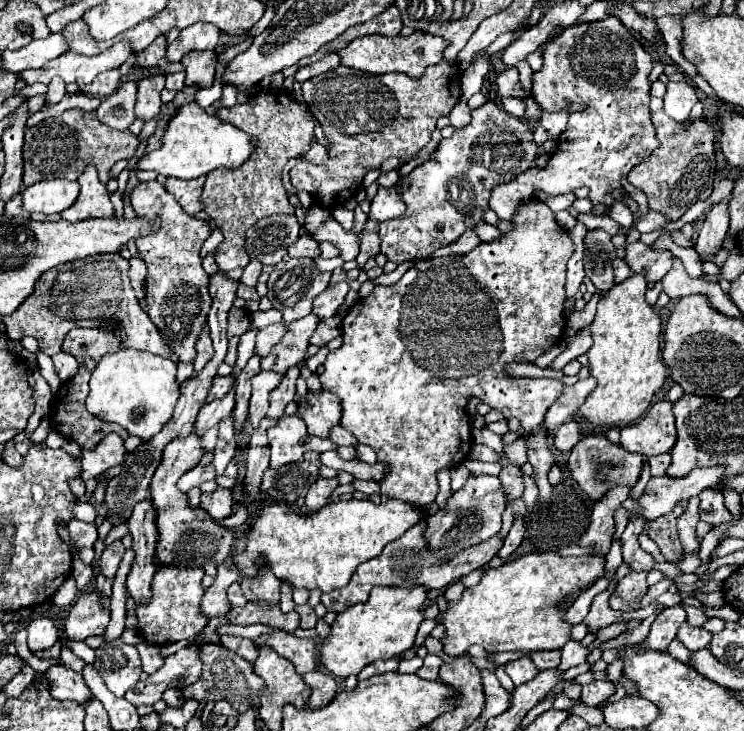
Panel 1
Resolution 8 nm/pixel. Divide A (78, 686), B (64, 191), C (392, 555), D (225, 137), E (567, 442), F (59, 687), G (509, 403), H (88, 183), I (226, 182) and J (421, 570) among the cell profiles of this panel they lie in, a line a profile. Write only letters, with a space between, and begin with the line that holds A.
A F
B
C J
D
E
G
H
I

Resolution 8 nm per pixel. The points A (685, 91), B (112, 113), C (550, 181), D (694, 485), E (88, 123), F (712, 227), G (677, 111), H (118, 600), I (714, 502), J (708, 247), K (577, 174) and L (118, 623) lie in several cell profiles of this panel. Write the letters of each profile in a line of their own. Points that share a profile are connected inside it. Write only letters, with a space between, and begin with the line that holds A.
A G
B
C K
D
E
F J
H L
I

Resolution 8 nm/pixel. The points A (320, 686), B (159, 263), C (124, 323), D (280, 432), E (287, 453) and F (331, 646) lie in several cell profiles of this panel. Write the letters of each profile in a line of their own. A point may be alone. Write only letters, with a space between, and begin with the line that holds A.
A
B
C
D E
F

